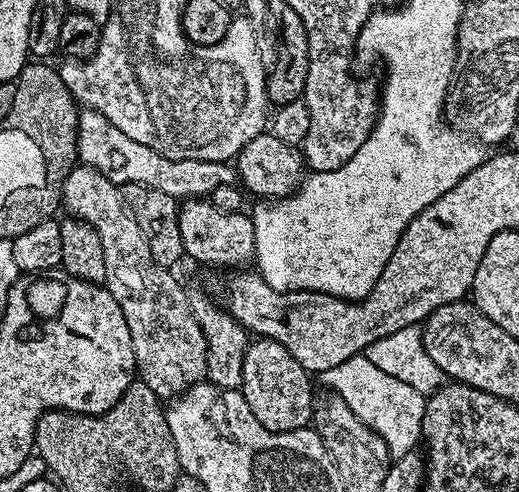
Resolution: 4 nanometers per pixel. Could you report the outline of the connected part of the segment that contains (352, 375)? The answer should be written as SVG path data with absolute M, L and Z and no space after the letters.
M357 355L346 359L338 367L330 370L331 376L336 377L332 381L334 393L341 396L346 401L352 412L383 438L384 441L392 441L392 446L388 448L389 454L393 458L407 458L411 449L415 447L416 440L419 442L422 437L424 427L424 403L425 394L419 393L410 384L400 382L399 379L392 375L380 371L378 367L370 363L365 355Z

